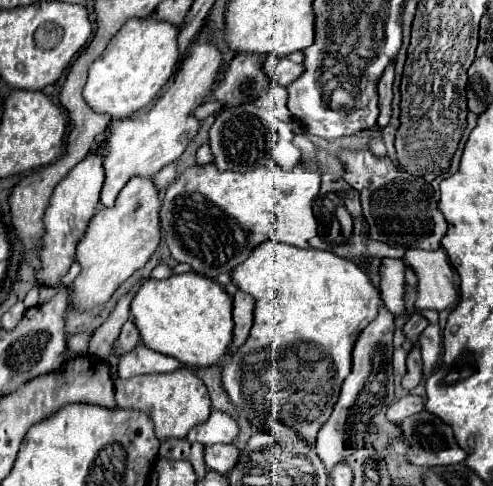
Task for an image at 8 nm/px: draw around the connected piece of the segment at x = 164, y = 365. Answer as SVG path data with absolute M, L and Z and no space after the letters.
M142 340L136 344L136 348L128 354L124 354L118 362L118 376L130 378L140 374L154 374L154 372L172 372L180 366L176 358L170 358L166 354L158 354L150 350Z

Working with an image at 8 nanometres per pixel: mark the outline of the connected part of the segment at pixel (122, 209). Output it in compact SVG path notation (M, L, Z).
M132 176L128 184L120 190L112 208L100 210L88 224L86 234L78 242L76 260L82 270L78 278L68 286L72 304L76 308L88 310L92 306L104 304L114 290L140 270L160 244L160 198L158 188L152 178Z

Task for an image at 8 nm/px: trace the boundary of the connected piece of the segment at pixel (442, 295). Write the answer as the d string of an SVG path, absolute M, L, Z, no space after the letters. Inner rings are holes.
M442 248L434 252L408 250L406 264L410 264L418 276L418 298L420 310L448 310L460 302L460 292L454 286L454 268Z

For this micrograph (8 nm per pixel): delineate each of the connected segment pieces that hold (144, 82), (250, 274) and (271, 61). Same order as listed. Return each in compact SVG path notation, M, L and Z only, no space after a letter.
M156 16L130 18L110 40L106 52L90 66L84 98L96 112L108 112L112 118L128 118L148 106L164 84L174 76L180 62L178 26Z
M268 240L258 246L252 256L248 256L248 260L234 270L232 280L240 290L256 298L256 308L250 338L232 354L232 362L224 364L222 370L222 386L228 398L258 428L264 430L270 422L284 422L304 440L314 442L318 428L328 420L338 400L344 378L350 374L352 348L358 334L378 316L382 306L380 290L352 260L340 258L326 250L304 250L278 244L278 240Z
M268 58L266 62L266 72L270 74L270 78L280 84L280 86L288 86L290 82L298 80L304 74L304 66L296 64L288 58Z

